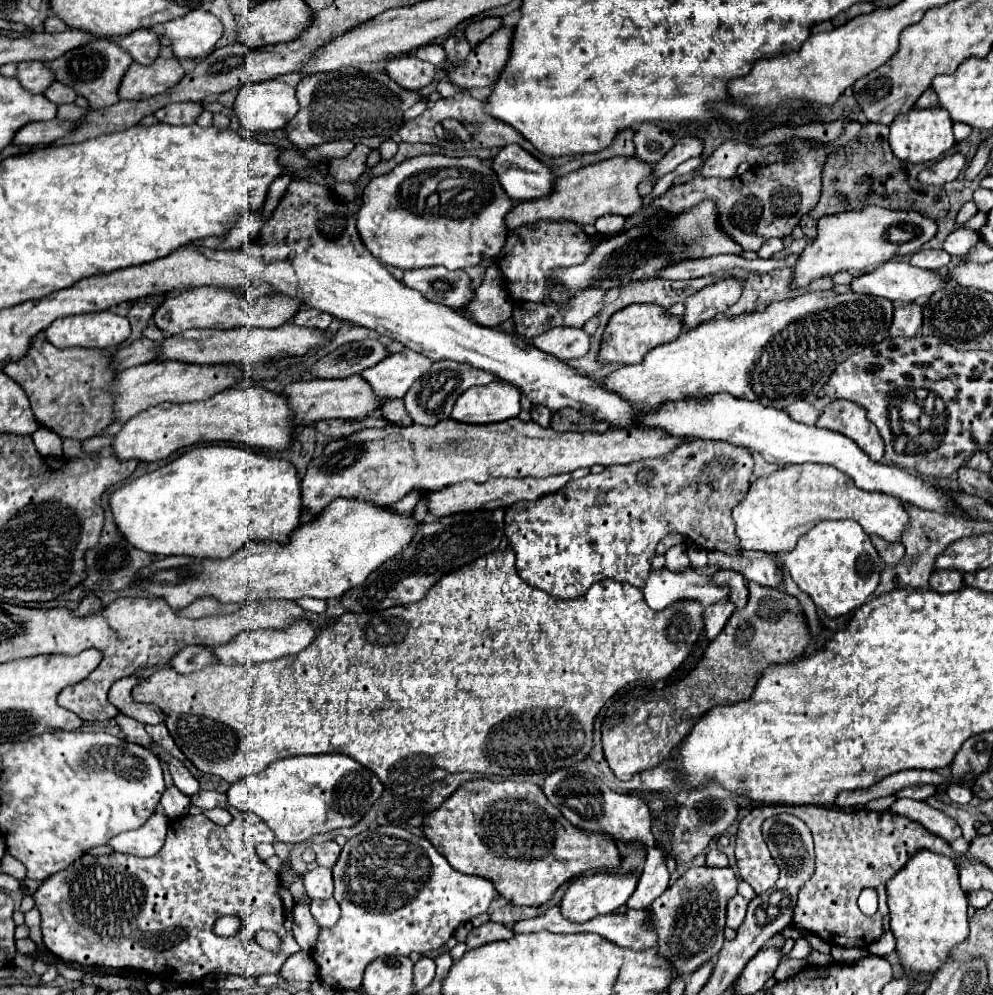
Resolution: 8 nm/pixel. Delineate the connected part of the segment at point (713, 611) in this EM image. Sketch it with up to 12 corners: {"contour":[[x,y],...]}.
{"contour":[[730,602],[704,608],[704,632],[710,642],[732,612]]}

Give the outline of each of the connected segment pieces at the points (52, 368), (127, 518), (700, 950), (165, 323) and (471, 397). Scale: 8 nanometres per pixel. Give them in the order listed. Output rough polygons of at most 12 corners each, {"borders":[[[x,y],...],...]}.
{"borders":[[[34,338],[4,372],[36,420],[86,440],[112,424],[108,350]],[[200,446],[110,494],[152,556],[228,558],[300,526],[296,468]],[[688,868],[648,910],[682,978],[720,952],[730,868]],[[222,288],[168,296],[152,320],[190,328],[276,328],[302,302]],[[508,382],[466,390],[452,418],[492,424],[520,414],[520,390]]]}

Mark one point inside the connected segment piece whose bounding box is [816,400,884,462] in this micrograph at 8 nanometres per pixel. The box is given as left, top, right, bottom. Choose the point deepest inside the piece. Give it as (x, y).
(845, 417)

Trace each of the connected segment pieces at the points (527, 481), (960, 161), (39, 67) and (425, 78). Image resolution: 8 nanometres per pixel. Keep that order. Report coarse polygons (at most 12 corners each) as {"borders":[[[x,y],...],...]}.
{"borders":[[[572,474],[460,482],[426,494],[428,514],[496,510],[560,490]],[[950,154],[918,174],[922,184],[946,184],[966,166],[964,154]],[[20,62],[16,78],[30,92],[56,80],[46,62]],[[414,54],[388,60],[386,74],[406,90],[434,80]]]}

